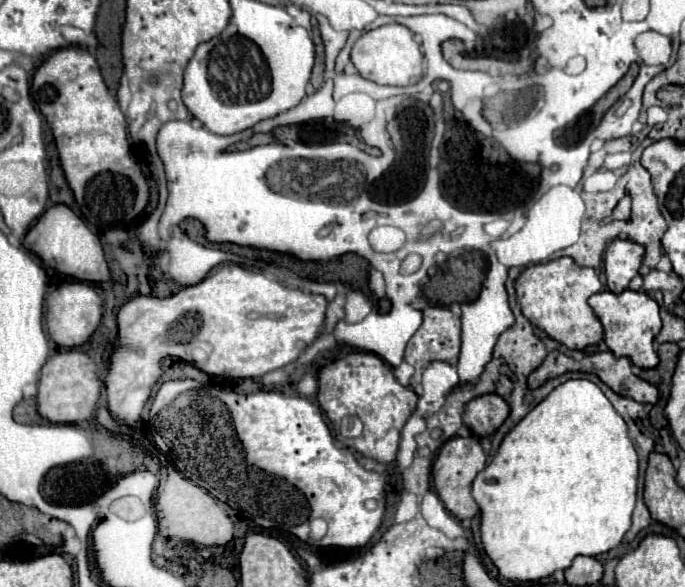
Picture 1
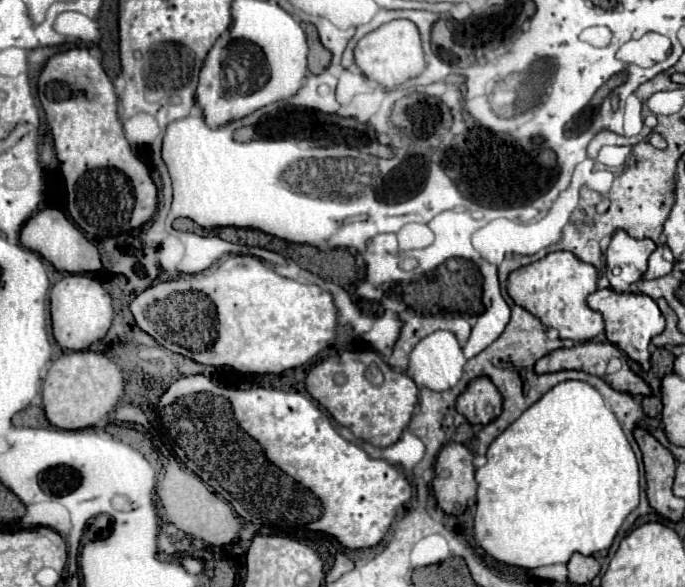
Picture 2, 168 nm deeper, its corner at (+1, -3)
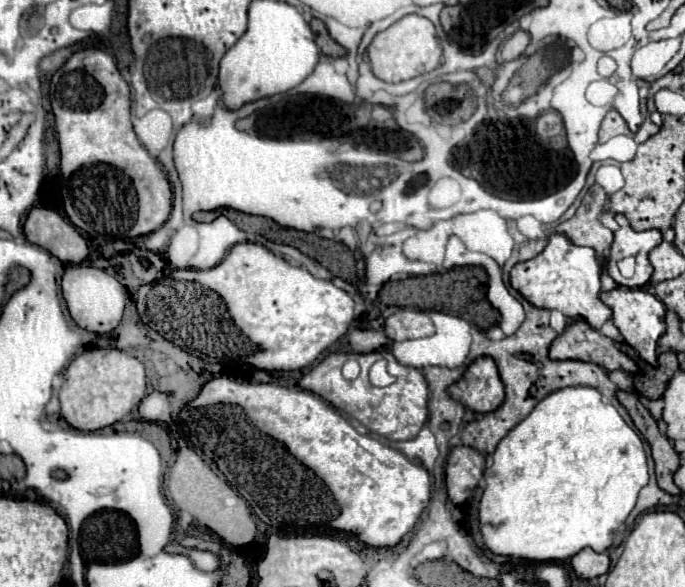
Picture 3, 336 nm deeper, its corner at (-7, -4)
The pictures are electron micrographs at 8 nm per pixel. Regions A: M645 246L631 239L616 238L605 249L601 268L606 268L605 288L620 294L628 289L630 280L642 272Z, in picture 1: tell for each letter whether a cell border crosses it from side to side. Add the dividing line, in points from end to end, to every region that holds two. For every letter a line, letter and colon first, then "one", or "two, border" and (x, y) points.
A: one

